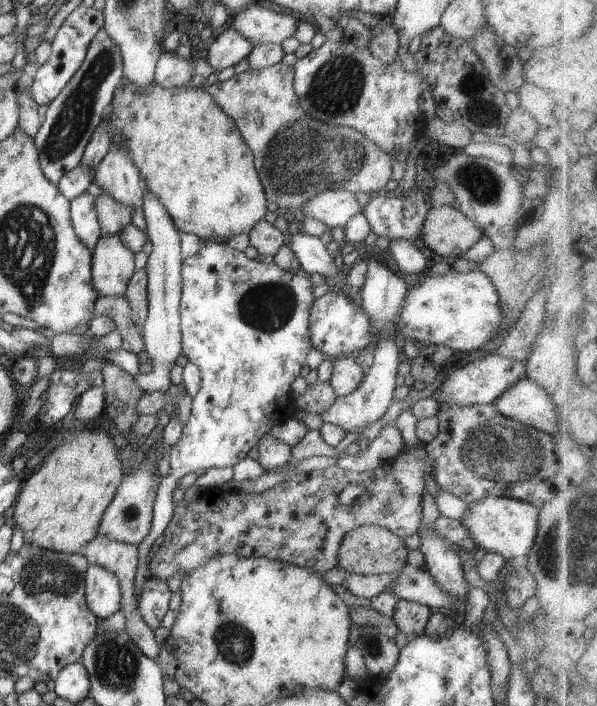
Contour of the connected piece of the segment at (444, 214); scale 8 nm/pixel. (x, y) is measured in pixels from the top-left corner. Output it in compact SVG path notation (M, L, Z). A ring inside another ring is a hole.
M431 206L425 216L421 239L442 258L460 258L484 235L458 208Z

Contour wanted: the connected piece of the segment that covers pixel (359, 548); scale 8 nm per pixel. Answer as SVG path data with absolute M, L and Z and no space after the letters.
M362 525L344 535L339 548L337 566L347 573L362 576L400 572L407 564L408 553L402 537L378 525Z

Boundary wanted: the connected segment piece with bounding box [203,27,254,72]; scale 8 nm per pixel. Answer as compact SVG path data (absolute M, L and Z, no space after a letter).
M229 27L209 42L203 55L210 66L219 72L228 66L236 66L241 60L250 56L253 46L251 40Z

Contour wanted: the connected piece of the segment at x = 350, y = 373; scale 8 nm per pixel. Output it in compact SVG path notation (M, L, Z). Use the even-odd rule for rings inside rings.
M338 357L332 361L330 384L338 397L354 392L365 379L362 367L353 358Z

